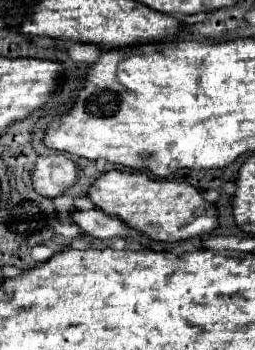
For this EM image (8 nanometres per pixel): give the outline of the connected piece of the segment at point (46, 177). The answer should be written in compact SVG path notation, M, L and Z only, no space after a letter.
M64 154L38 156L32 170L32 186L40 196L56 198L76 182L76 164Z

